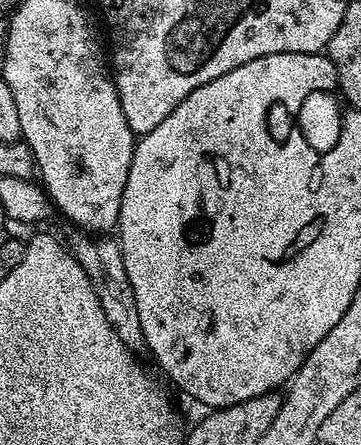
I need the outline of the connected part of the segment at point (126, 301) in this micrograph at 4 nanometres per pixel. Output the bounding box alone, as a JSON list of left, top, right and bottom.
[72,238,145,350]

